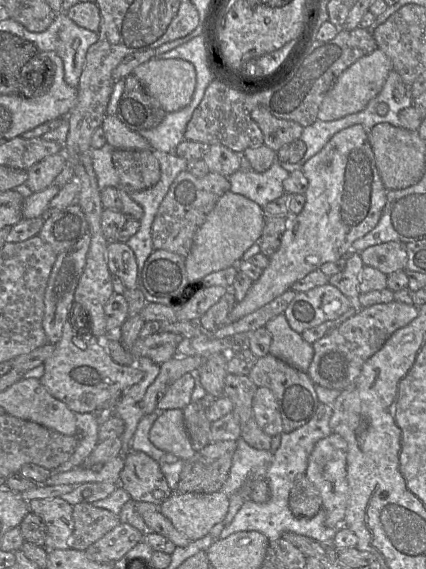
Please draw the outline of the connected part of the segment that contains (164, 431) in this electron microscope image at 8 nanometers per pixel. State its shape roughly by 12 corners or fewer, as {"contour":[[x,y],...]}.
{"contour":[[181,409],[159,411],[149,431],[158,449],[184,461],[196,453]]}

